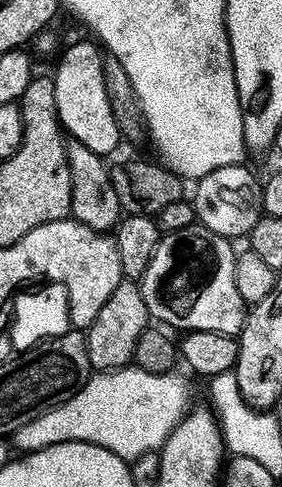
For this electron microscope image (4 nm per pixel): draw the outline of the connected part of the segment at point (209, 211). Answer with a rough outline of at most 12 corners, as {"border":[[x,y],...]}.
{"border":[[236,163],[196,180],[196,222],[237,241],[263,214],[260,178]]}

